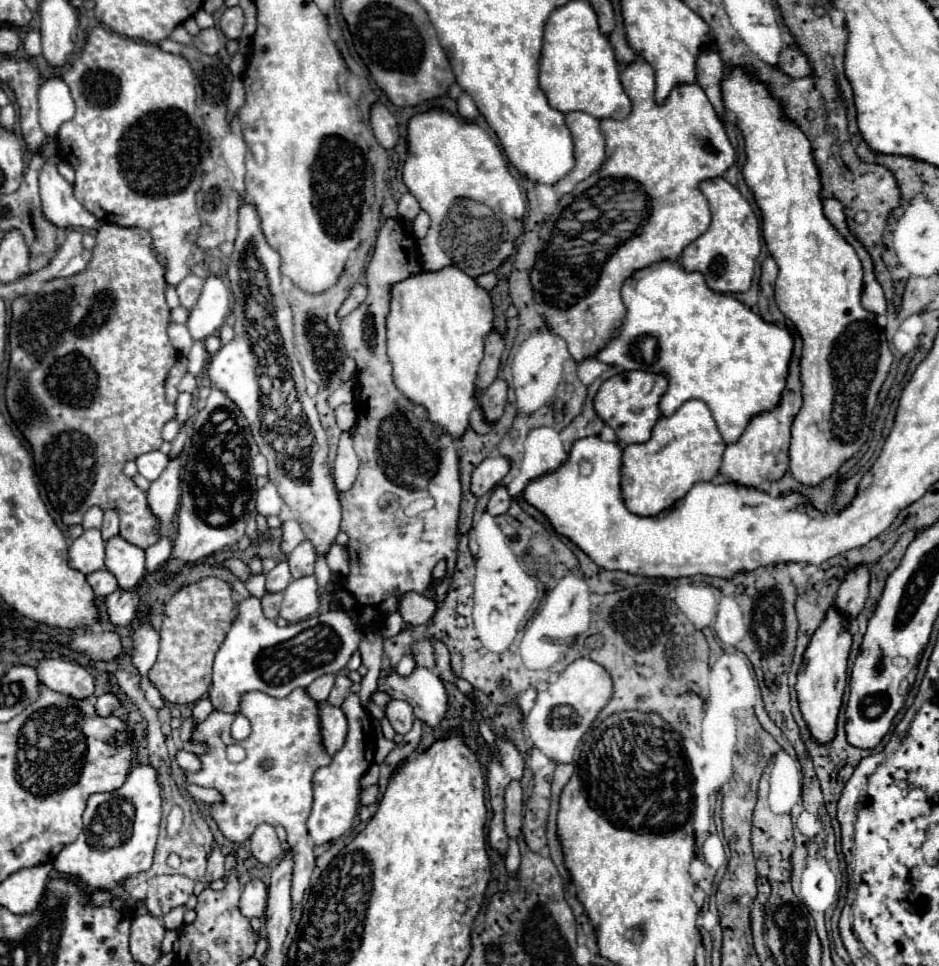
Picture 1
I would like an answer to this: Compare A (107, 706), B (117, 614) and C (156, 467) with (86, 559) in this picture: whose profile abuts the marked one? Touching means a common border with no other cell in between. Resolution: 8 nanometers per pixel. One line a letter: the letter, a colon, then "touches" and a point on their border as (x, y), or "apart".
A: apart
B: apart
C: apart

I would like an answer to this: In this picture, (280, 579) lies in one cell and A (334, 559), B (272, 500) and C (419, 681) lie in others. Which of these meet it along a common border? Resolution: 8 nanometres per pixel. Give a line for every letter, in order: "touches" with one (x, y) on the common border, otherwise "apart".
A: apart
B: apart
C: apart

